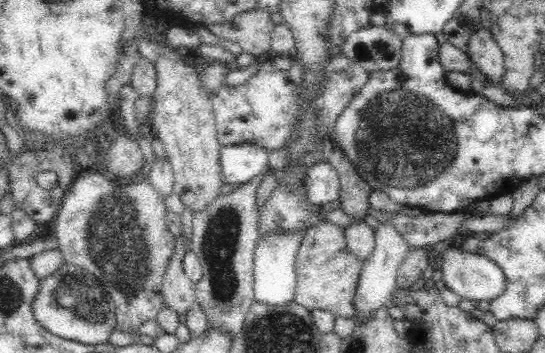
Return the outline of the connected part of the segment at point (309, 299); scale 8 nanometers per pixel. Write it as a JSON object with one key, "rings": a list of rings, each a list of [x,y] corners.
{"rings":[[[324,219],[308,229],[297,253],[295,266],[295,303],[310,311],[324,309],[338,318],[352,319],[355,315],[353,298],[363,262],[347,249],[344,228]]]}

